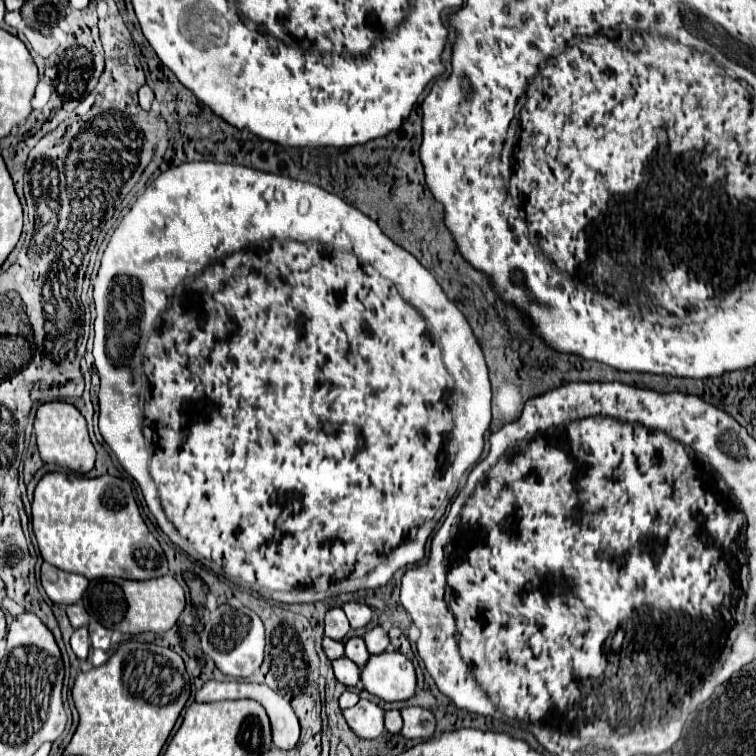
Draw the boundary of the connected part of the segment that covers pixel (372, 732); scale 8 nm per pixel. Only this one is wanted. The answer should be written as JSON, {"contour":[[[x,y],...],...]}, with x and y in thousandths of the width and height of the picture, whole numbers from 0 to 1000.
{"contour":[[[478,925],[470,935],[456,938],[454,946],[462,954],[462,962],[478,978],[499,978],[509,967],[509,959],[507,959],[509,940],[501,933],[496,933],[493,927]]]}

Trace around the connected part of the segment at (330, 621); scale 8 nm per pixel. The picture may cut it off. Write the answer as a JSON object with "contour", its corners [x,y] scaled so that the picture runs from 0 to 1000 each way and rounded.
{"contour":[[[451,803],[435,806],[435,811],[430,813],[430,840],[443,848],[454,848],[454,843],[462,837],[462,832],[464,832],[464,827],[462,827],[454,806]]]}

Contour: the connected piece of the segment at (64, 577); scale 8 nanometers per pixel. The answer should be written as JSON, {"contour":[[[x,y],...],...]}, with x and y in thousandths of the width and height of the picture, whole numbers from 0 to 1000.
{"contour":[[[57,745],[54,747],[54,774],[70,798],[97,800],[110,790],[118,769],[110,761],[86,758],[65,745]]]}

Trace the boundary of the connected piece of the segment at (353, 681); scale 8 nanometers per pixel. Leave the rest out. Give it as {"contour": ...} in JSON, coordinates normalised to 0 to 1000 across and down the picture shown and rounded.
{"contour":[[[451,869],[446,874],[440,874],[440,885],[443,885],[443,896],[459,906],[459,909],[470,909],[478,903],[478,885],[472,880],[467,880],[464,872]]]}

